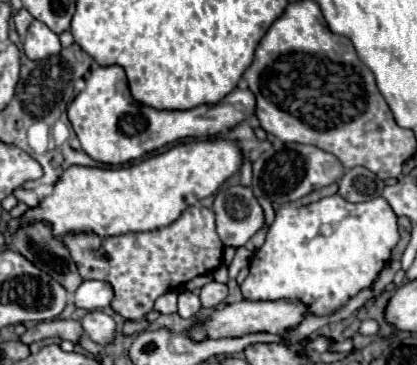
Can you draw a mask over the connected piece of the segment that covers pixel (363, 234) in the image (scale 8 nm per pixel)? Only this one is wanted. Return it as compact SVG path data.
M331 195L305 207L291 207L285 203L275 211L275 221L267 229L265 243L251 259L251 273L241 285L243 297L253 301L275 301L281 297L299 299L309 307L311 315L329 315L345 305L357 291L375 281L379 271L387 265L391 249L397 241L397 215L383 197L365 203L349 203L341 195Z

